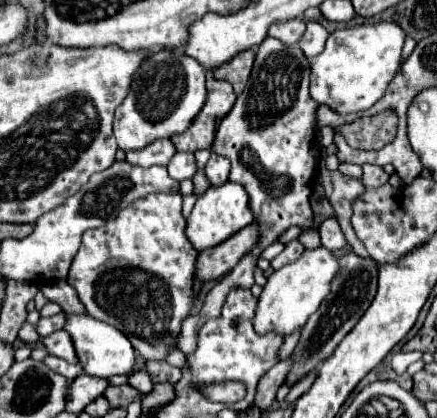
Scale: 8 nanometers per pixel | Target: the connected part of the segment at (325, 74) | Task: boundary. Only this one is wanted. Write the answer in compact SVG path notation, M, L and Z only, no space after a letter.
M393 21L363 23L329 35L323 53L311 59L311 97L337 113L359 113L377 103L401 67L405 31Z

